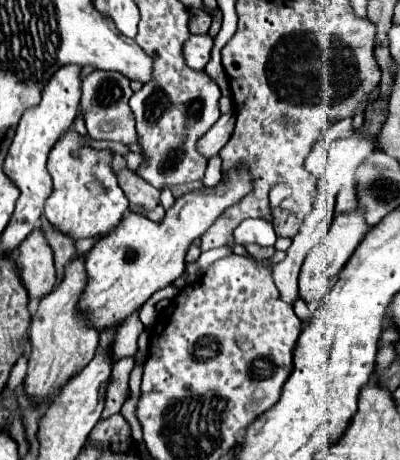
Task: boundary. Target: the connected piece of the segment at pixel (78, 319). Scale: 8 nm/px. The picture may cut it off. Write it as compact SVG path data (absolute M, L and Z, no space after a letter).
M74 256L66 264L62 282L40 300L36 312L32 314L30 324L32 350L28 356L28 372L24 386L34 400L42 400L54 394L60 386L64 386L64 382L68 382L68 378L72 378L76 370L80 370L92 360L94 350L98 346L100 330L92 326L90 316L80 308L80 298L88 282L84 270L84 258L86 256Z

